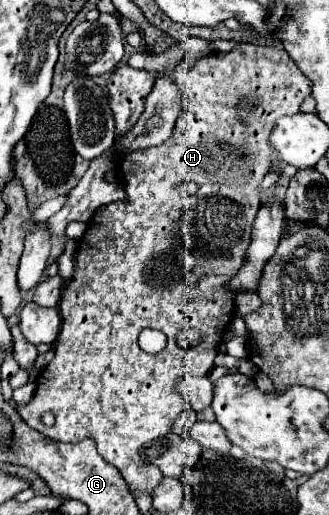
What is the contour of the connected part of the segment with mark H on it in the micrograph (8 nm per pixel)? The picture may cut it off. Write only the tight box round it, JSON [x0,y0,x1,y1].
[17,43,311,493]

